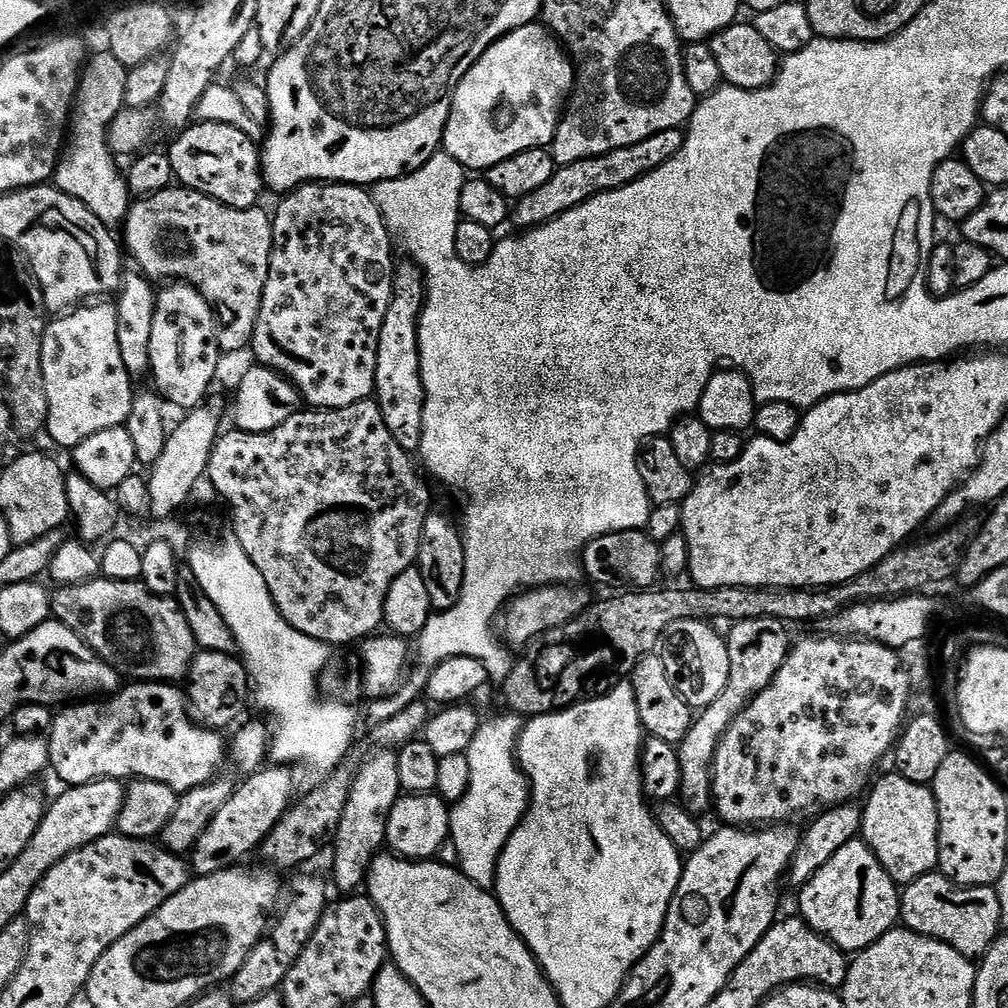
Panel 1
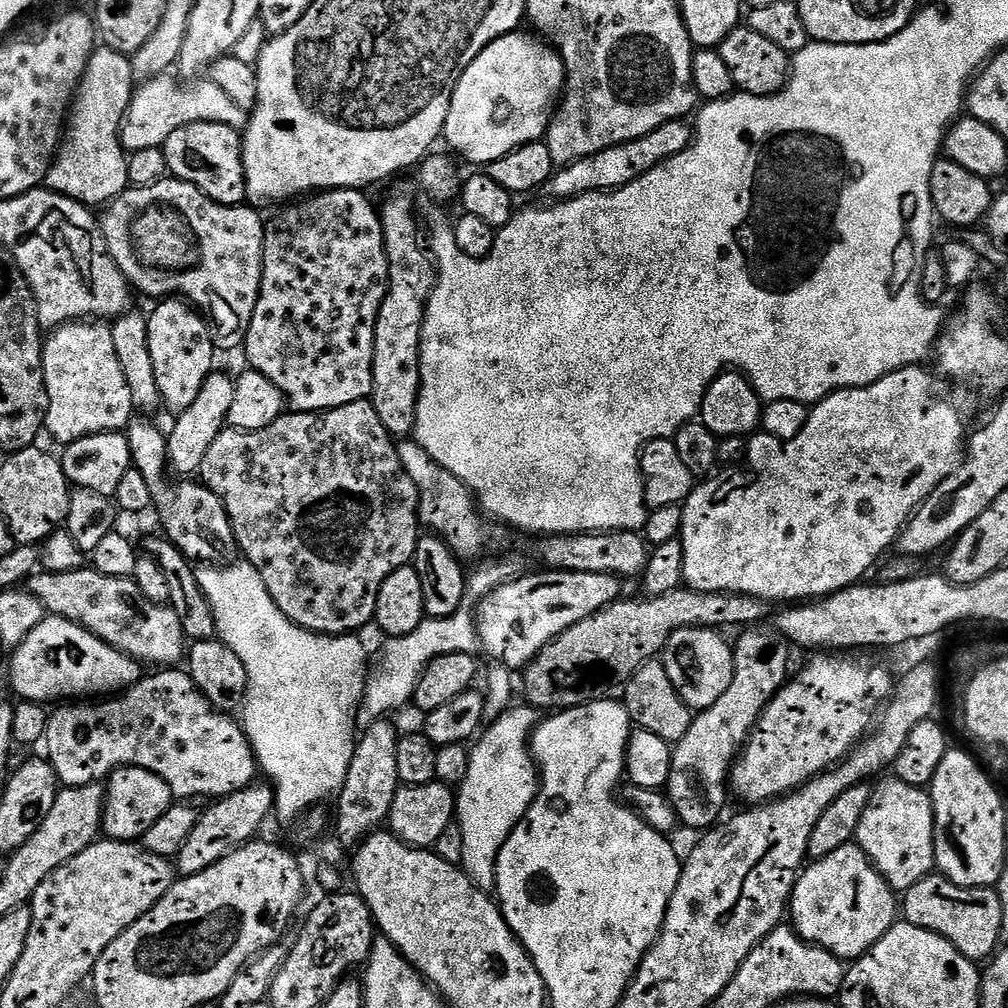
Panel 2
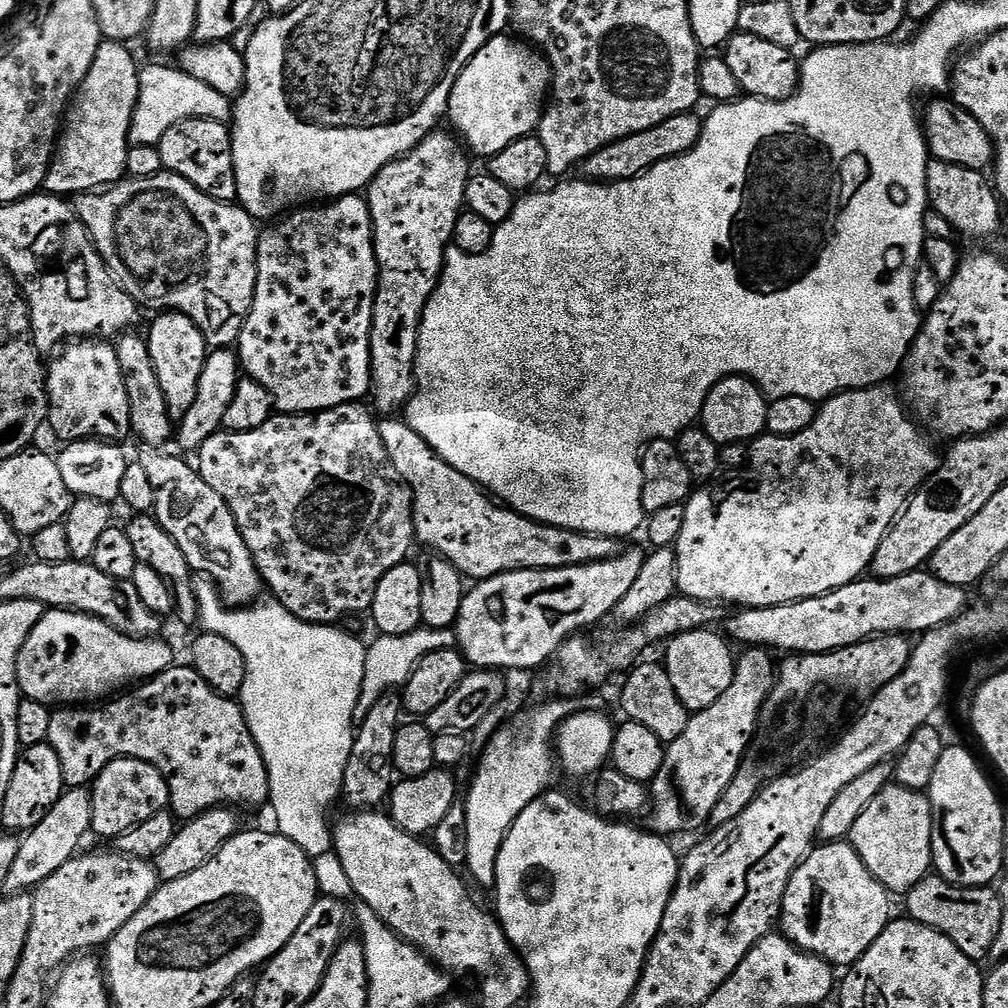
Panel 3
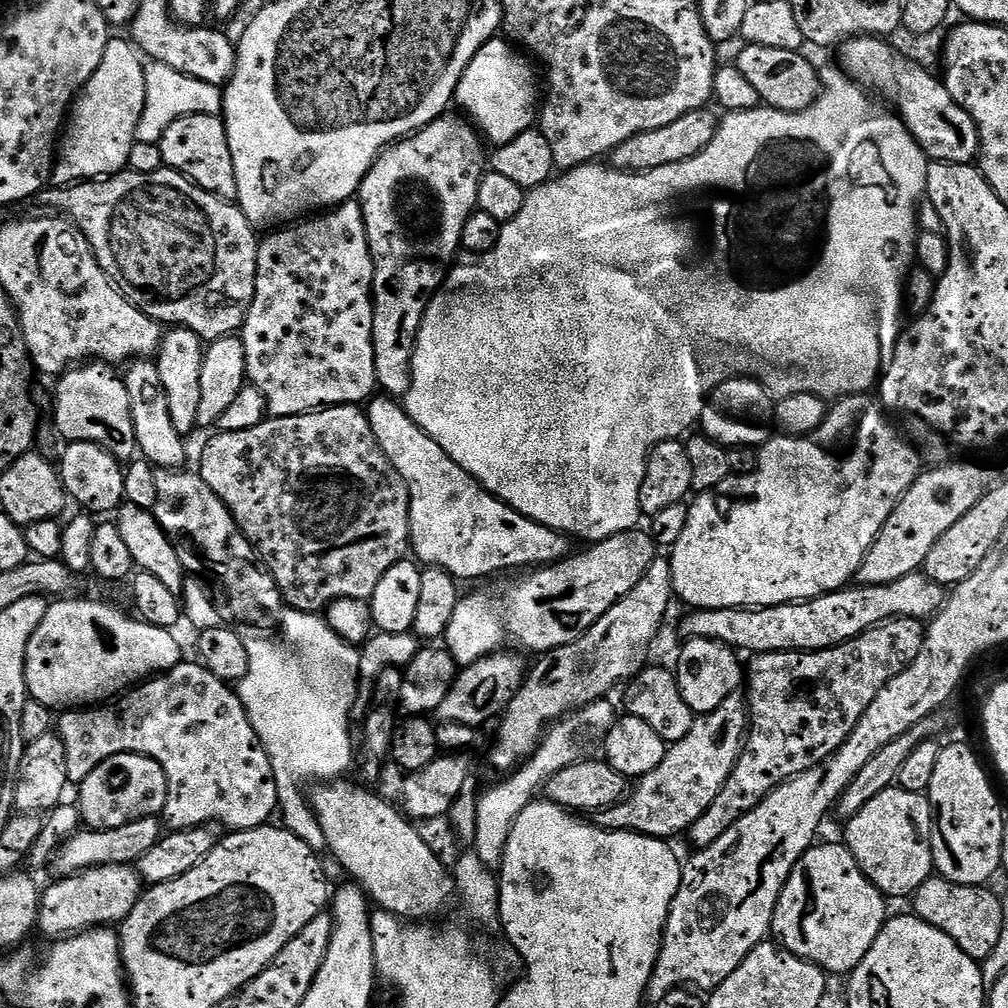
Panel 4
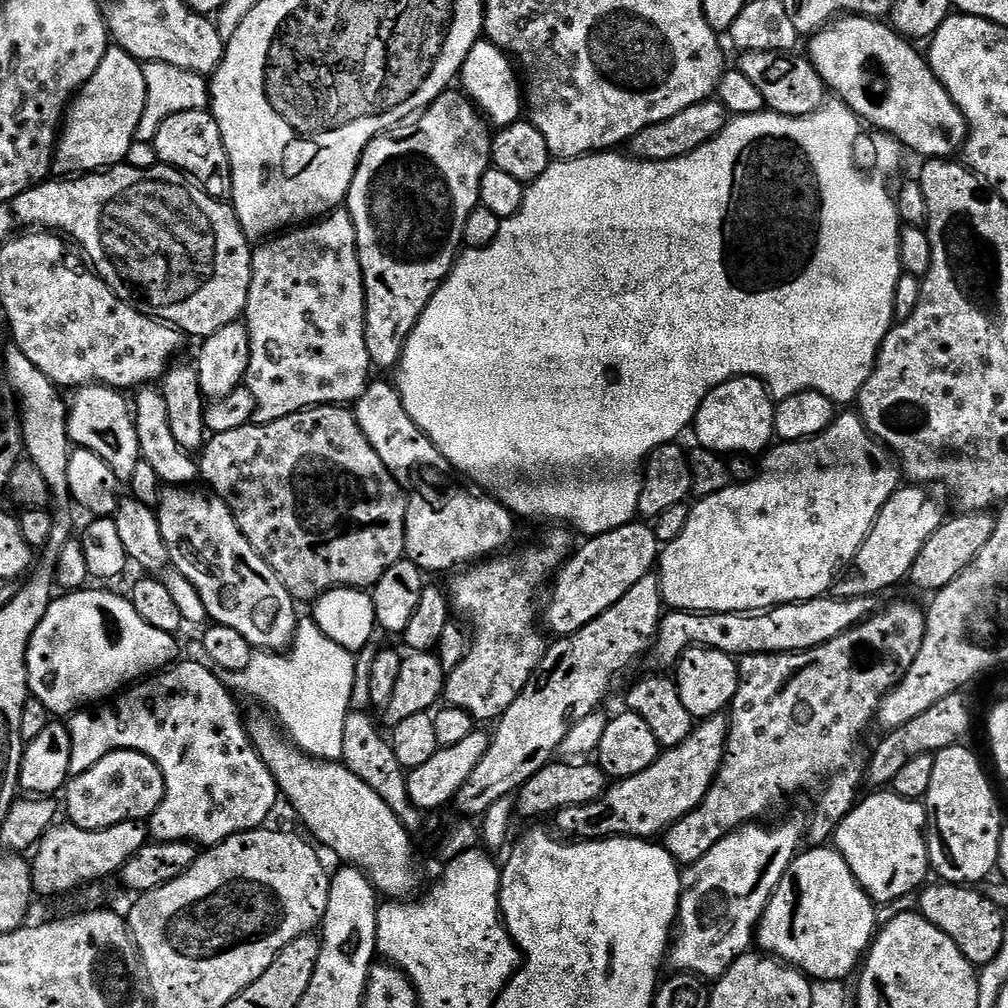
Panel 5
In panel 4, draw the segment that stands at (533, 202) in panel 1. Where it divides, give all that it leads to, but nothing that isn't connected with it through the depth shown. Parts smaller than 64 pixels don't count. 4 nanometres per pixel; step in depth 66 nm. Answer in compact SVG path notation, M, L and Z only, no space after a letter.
M707 107L682 114L682 118L674 118L666 126L651 128L645 132L634 134L634 138L626 138L610 153L611 167L619 168L622 172L649 172L658 166L666 166L674 162L682 162L686 158L694 158L714 138L718 127L718 116L708 112Z

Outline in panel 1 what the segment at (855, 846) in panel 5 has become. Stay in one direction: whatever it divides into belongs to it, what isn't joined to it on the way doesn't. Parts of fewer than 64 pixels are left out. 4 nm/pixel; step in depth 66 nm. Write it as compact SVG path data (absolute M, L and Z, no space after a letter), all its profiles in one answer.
M898 774L891 775L882 777L880 781L877 779L867 793L868 805L865 803L862 808L862 839L895 884L907 886L937 871L940 823L936 796L929 785L910 782L910 778Z

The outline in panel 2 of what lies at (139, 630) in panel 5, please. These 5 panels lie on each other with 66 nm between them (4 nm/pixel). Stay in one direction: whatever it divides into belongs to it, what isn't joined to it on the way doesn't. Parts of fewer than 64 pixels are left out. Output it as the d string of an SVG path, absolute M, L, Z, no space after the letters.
M61 616L45 618L11 656L12 688L20 700L72 702L77 698L108 698L142 679L140 661Z

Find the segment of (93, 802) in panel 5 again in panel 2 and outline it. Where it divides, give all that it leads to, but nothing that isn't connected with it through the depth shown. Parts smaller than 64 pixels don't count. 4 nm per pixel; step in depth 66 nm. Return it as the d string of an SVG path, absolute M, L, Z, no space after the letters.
M116 768L107 777L104 789L104 813L100 827L110 840L143 841L144 835L170 810L174 797L170 786L158 774L145 768Z

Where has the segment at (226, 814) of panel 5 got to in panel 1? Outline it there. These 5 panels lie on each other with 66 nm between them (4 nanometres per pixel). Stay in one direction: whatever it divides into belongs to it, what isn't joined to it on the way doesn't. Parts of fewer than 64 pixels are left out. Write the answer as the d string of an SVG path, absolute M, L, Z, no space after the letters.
M128 682L107 698L61 707L52 717L52 729L46 733L48 762L61 785L89 784L95 780L128 782L135 778L162 782L162 786L183 794L216 779L223 769L220 767L226 764L226 740L217 729L206 728L194 719L185 693L176 688L179 687L172 682Z

